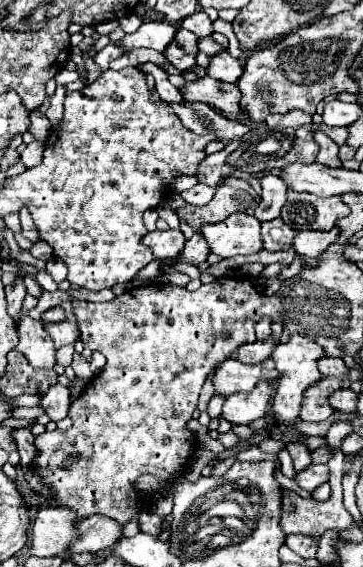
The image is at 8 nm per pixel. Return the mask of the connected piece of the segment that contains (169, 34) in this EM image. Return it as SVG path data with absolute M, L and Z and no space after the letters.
M163 21L163 23L143 23L139 27L139 31L125 35L119 43L125 51L147 47L147 49L155 49L155 51L163 53L167 49L167 45L173 41L175 33L177 33L177 27L167 23L167 21Z

